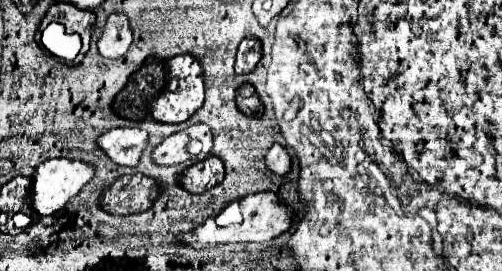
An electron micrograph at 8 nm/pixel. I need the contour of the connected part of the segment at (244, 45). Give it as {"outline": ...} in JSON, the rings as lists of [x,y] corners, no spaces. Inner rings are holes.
{"outline":[[[247,37],[241,41],[237,49],[237,63],[235,63],[235,73],[245,75],[255,69],[255,65],[261,59],[261,41],[255,37]]]}

